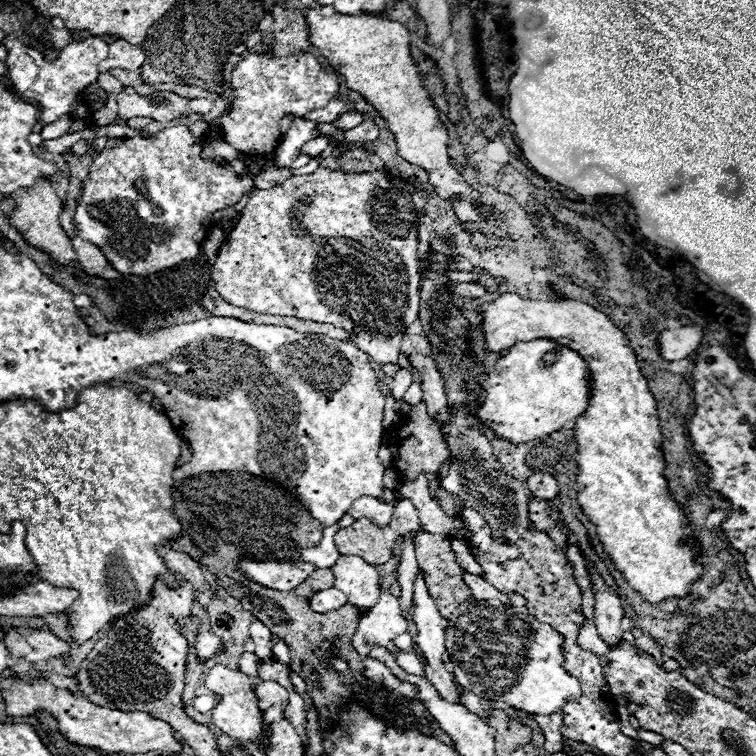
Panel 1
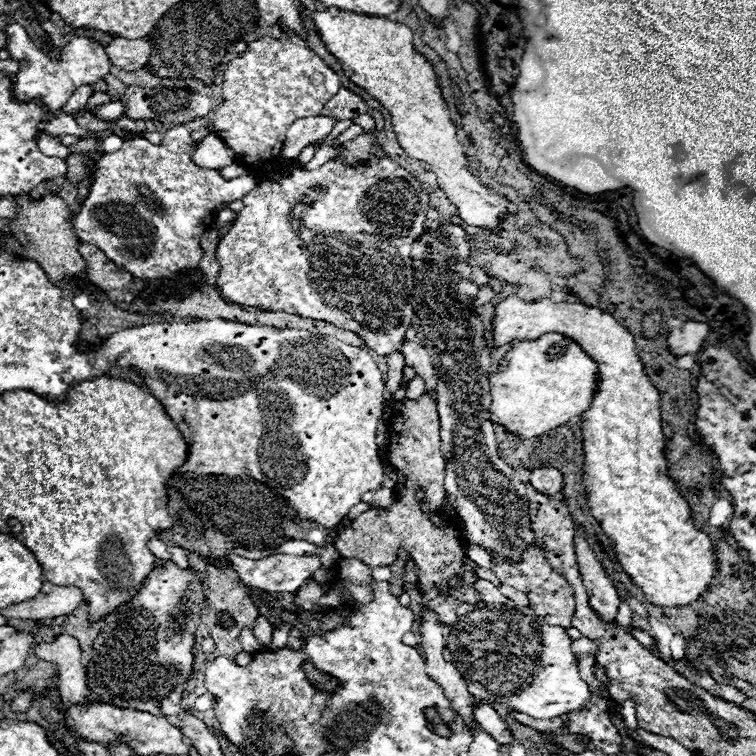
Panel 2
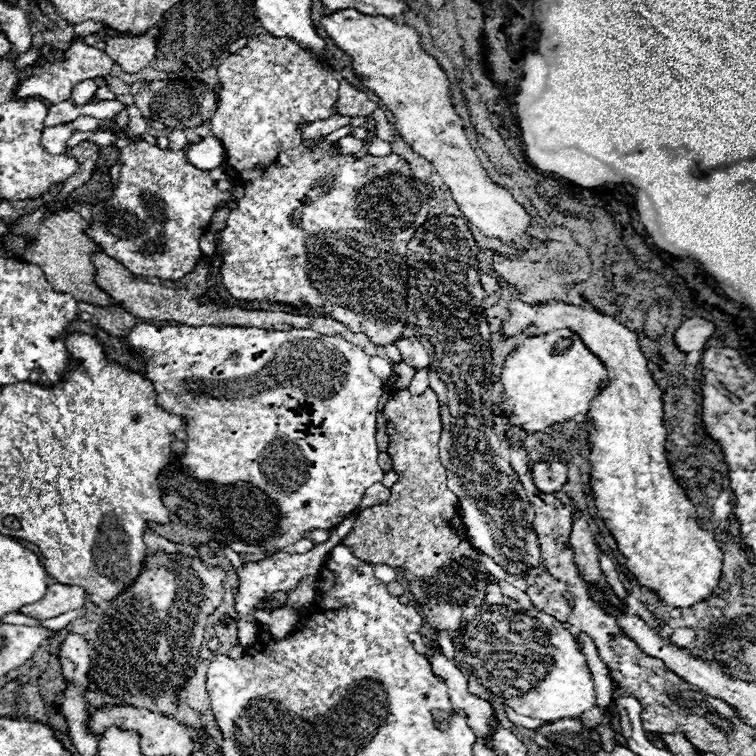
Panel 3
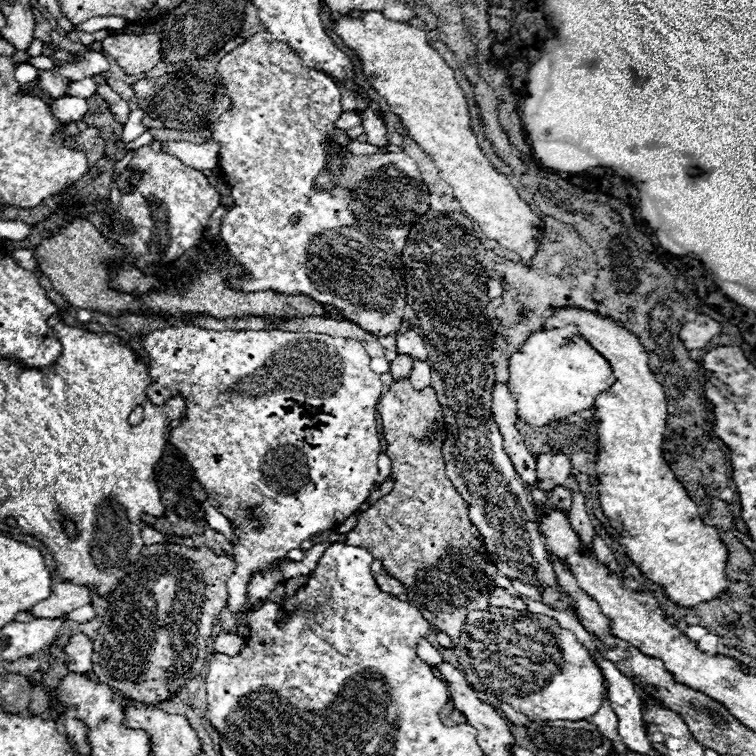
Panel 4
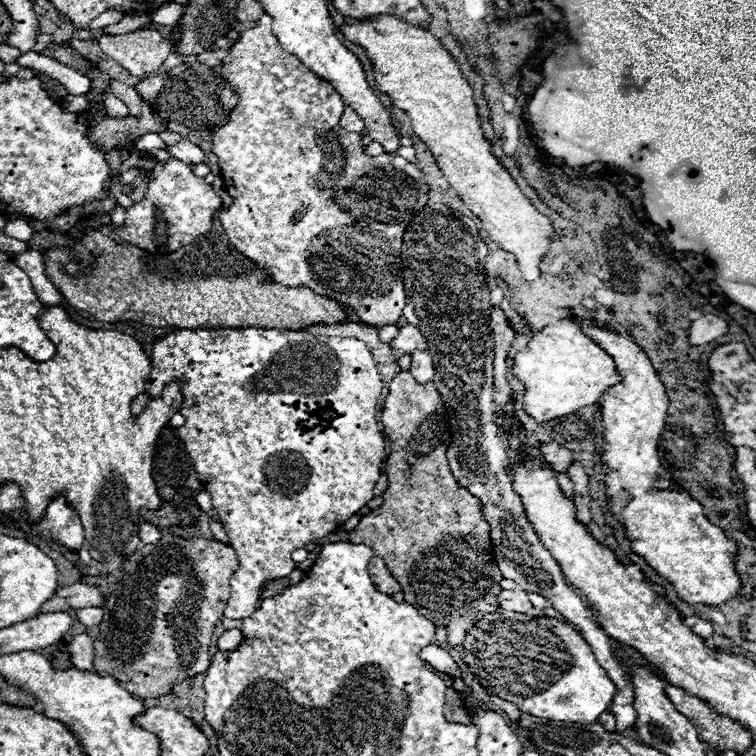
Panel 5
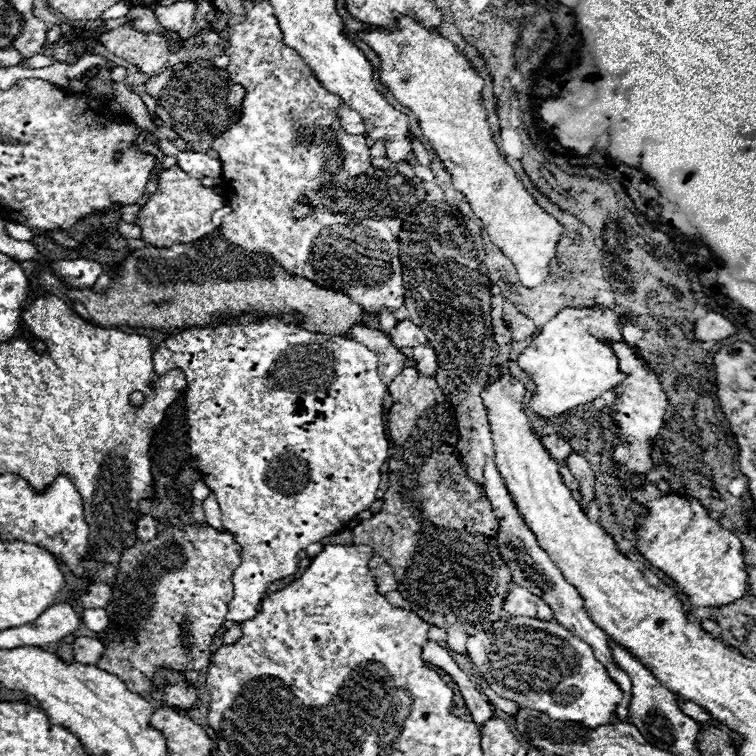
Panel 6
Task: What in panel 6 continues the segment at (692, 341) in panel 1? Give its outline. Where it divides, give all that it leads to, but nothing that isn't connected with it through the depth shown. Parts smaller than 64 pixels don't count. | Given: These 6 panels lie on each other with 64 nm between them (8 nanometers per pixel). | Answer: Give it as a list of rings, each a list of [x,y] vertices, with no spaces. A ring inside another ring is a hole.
[[[708,312],[704,318],[698,318],[694,324],[694,338],[698,342],[722,340],[722,338],[728,338],[732,334],[736,334],[734,324],[718,312]]]

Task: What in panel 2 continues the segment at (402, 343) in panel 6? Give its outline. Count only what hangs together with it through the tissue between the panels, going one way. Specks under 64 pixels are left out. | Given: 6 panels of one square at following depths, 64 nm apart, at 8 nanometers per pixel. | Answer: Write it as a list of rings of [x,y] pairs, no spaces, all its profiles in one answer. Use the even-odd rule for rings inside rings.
[[[406,342],[402,346],[402,354],[404,354],[404,360],[406,360],[406,366],[414,368],[414,372],[418,376],[424,376],[424,388],[426,388],[426,394],[430,394],[434,400],[438,400],[438,392],[436,392],[436,382],[438,378],[434,376],[434,366],[432,366],[432,360],[428,356],[428,352],[414,344],[414,342]]]

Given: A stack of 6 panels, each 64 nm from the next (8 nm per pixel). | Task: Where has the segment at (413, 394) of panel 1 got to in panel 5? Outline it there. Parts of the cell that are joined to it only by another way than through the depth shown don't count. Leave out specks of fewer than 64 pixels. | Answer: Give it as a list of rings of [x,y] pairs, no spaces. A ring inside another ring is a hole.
[[[414,352],[412,354],[412,376],[418,384],[426,384],[426,382],[432,382],[434,378],[434,364],[432,364],[432,358],[428,352]]]

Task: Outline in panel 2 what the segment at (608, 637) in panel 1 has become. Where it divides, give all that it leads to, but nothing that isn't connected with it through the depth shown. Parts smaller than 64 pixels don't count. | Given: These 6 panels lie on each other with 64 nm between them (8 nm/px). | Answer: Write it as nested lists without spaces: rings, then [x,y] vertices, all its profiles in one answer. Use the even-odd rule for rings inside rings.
[[[580,530],[576,532],[574,546],[576,546],[576,560],[578,560],[582,580],[584,580],[584,588],[588,592],[588,600],[590,600],[596,616],[600,616],[604,622],[614,622],[618,616],[620,598],[618,598],[610,578],[598,564],[594,552],[588,548],[586,540],[582,538]]]

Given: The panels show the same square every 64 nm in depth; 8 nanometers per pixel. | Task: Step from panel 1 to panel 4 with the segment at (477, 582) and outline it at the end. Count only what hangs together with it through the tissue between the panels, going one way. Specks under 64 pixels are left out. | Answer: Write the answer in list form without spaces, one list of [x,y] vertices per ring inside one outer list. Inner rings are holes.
[[[494,588],[492,594],[490,594],[490,606],[506,606],[506,608],[520,608],[520,610],[526,610],[524,602],[520,598],[514,598],[510,594],[506,594],[504,588]]]

